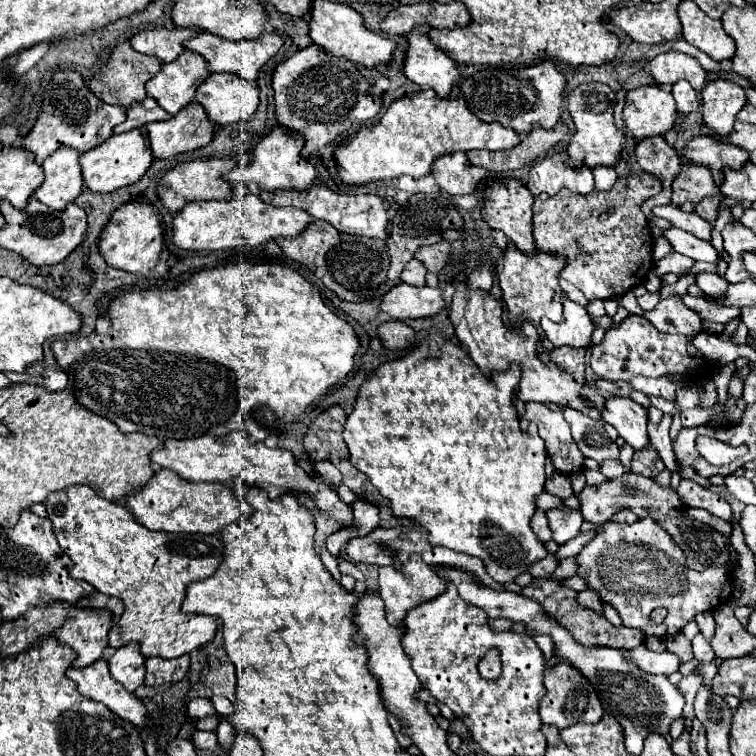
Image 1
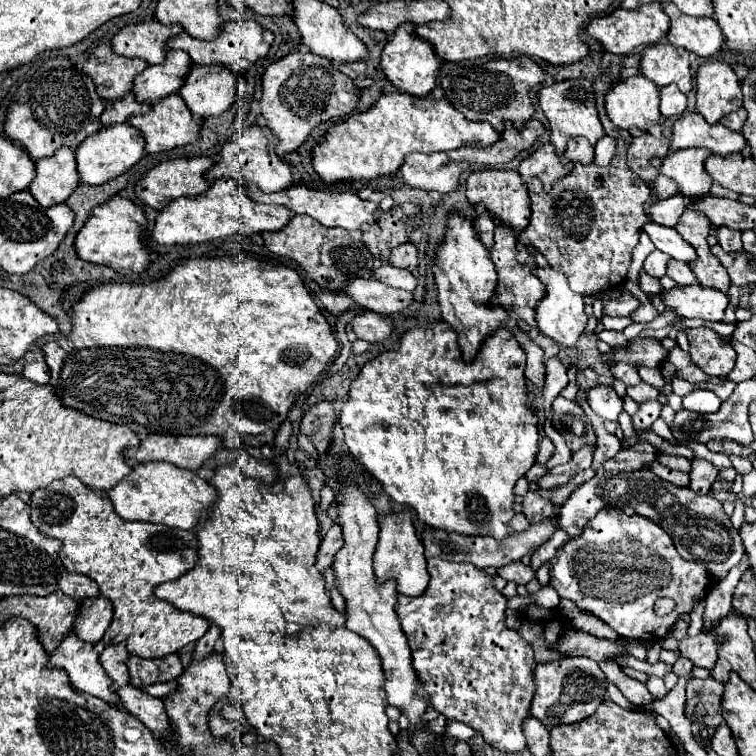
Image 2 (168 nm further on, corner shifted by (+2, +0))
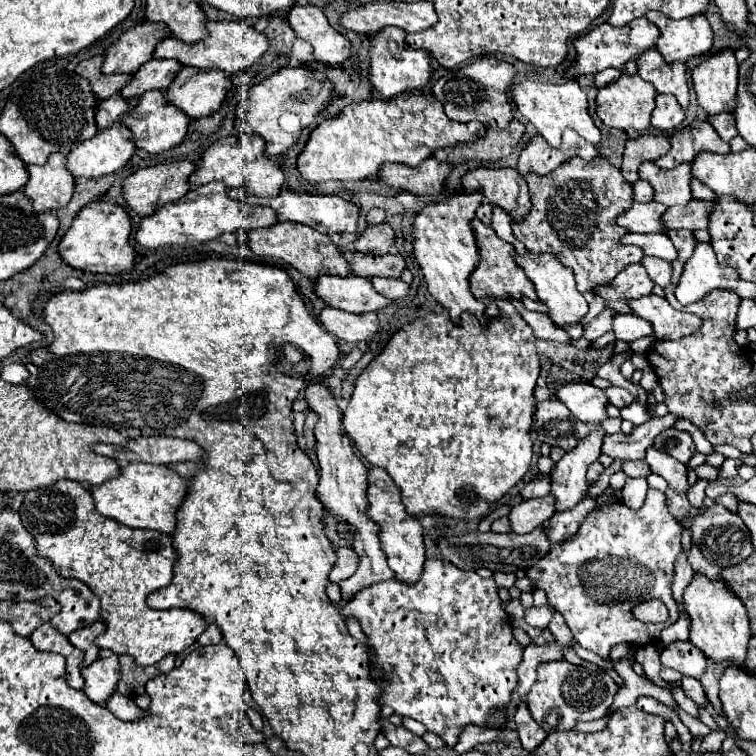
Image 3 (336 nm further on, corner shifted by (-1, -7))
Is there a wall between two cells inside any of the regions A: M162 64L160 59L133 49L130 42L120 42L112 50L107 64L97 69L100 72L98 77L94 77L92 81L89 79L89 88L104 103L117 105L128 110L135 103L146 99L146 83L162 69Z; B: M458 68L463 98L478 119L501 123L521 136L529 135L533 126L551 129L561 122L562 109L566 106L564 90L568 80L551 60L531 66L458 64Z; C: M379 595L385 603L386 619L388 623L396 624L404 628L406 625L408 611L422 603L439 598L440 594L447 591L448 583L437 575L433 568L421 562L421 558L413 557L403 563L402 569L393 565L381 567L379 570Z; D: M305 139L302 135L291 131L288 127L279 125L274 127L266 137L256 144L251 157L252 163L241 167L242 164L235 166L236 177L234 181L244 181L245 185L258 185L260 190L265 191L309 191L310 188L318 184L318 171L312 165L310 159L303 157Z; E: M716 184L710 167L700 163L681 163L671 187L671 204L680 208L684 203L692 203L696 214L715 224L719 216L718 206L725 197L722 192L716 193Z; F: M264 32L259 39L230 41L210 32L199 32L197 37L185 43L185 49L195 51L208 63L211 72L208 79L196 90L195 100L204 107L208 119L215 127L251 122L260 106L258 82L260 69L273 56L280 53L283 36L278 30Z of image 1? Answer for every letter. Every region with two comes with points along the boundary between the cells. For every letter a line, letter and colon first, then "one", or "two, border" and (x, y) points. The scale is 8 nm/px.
A: one
B: one
C: one
D: one
E: two, border (719, 194), (704, 198), (695, 206)
F: two, border (211, 73), (237, 73), (250, 83), (255, 84)

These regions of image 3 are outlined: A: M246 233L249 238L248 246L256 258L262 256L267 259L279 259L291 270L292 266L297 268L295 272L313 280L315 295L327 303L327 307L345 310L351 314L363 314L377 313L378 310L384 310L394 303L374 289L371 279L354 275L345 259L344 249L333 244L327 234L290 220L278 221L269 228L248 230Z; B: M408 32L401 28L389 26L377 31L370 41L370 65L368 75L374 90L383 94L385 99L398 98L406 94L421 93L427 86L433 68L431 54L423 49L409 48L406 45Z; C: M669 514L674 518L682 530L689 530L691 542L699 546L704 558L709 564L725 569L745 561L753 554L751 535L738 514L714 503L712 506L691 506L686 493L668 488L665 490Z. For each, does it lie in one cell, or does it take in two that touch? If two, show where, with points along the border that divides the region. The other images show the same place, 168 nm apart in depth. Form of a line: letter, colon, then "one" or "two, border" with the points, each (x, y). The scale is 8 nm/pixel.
A: two, border (353, 275), (340, 276), (322, 273), (315, 280), (315, 283)
B: one
C: one

